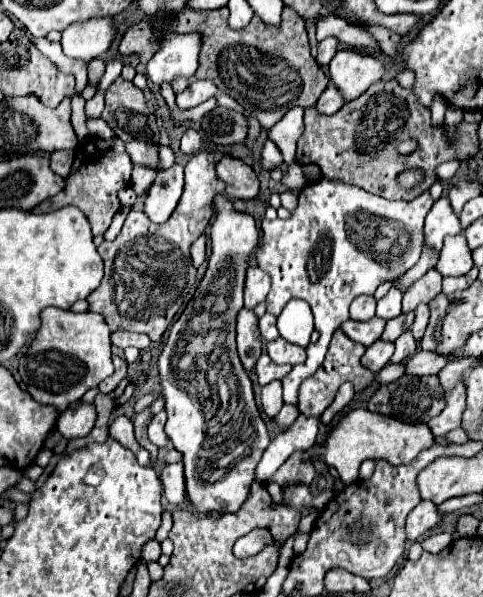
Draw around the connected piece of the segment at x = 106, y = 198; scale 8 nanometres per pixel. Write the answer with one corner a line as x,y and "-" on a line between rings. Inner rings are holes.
120,138
110,140
108,148
102,148
100,140
90,140
78,146
72,172
66,180
66,188
54,198
44,200
40,206
34,208
34,212
52,212
52,208
58,210
58,208
72,204
72,206
78,206
86,214
94,236
104,234
112,222
112,216
120,208
120,200
116,192
130,184
130,172
132,172
132,162
124,150
124,144
120,144

